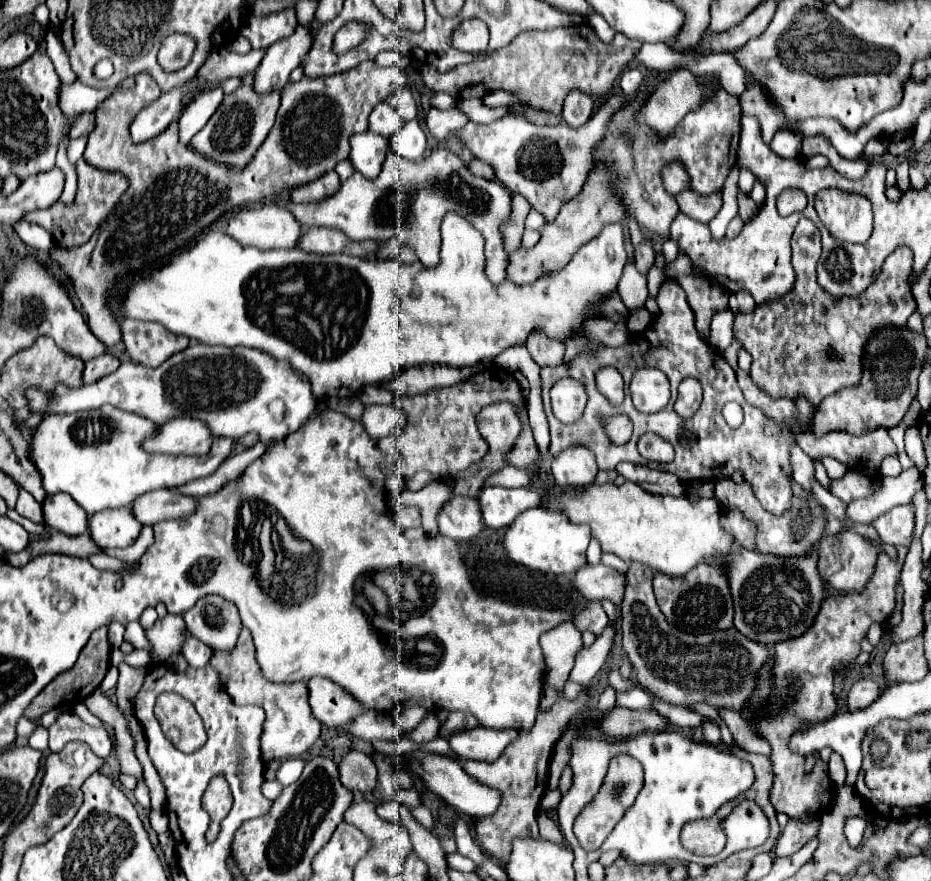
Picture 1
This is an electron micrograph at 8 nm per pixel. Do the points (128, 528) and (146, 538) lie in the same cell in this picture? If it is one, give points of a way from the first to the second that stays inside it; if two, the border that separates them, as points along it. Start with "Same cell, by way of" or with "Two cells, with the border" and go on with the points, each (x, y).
Two cells, with the border (102, 549), (128, 548), (140, 536), (142, 525)

